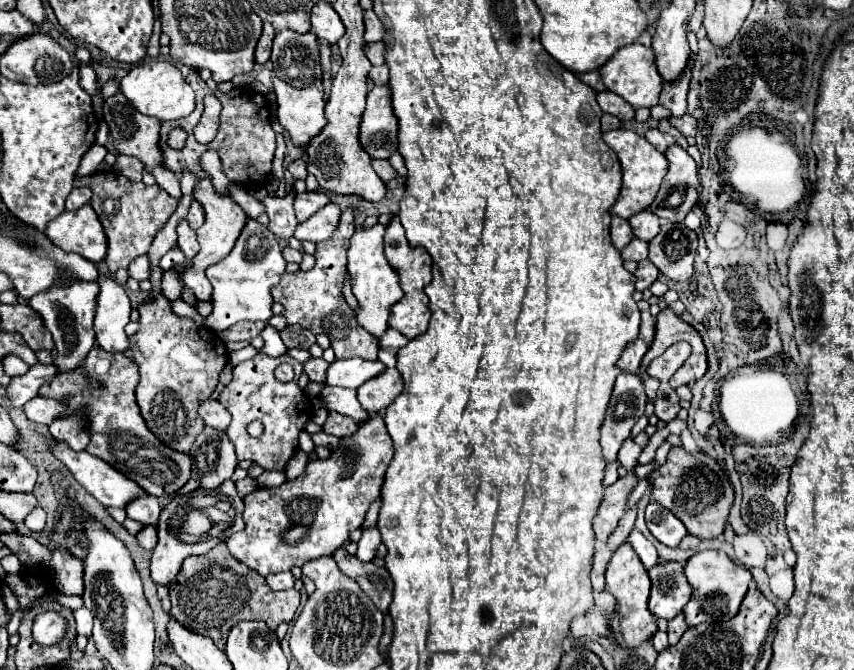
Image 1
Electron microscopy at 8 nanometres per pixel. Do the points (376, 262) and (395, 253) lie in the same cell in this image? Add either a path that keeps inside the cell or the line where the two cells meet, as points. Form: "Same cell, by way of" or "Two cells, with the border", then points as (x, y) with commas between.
Two cells, with the border (385, 227), (383, 238), (384, 253), (388, 263), (396, 270), (400, 287), (404, 292), (402, 299), (391, 308), (389, 326)

